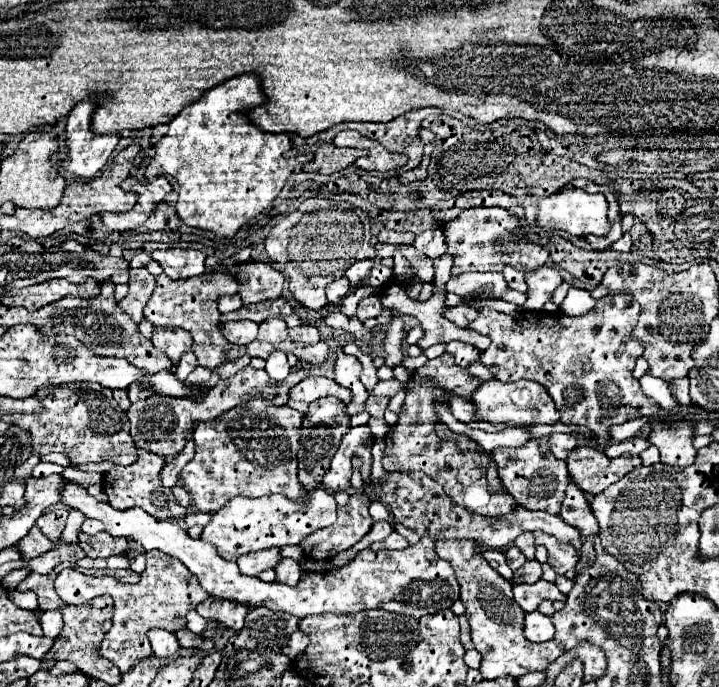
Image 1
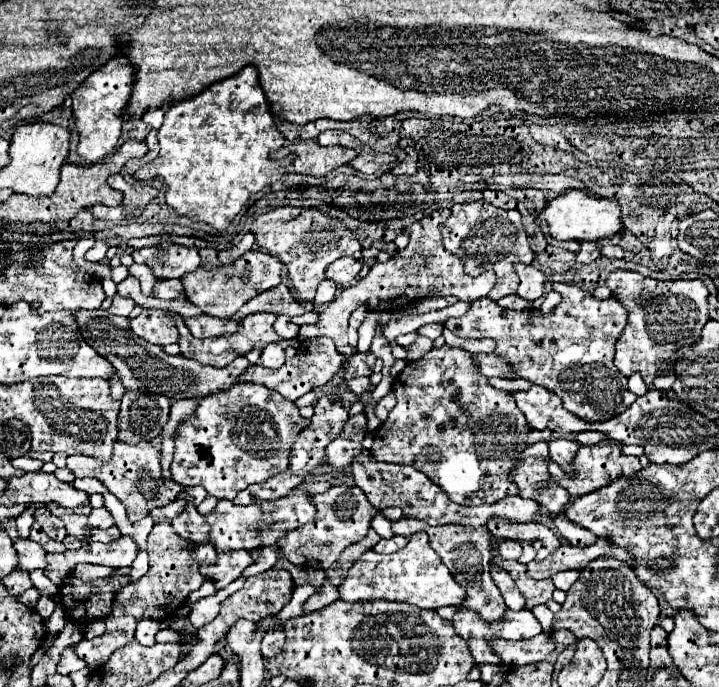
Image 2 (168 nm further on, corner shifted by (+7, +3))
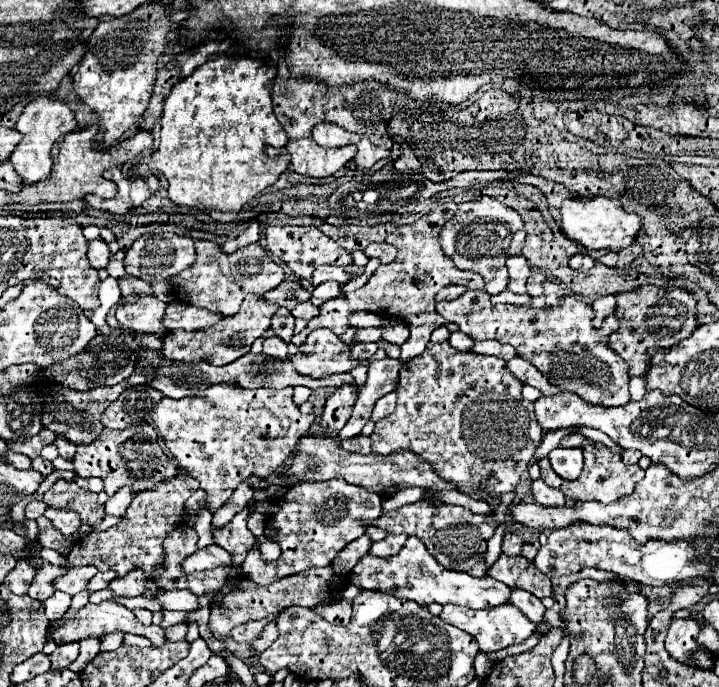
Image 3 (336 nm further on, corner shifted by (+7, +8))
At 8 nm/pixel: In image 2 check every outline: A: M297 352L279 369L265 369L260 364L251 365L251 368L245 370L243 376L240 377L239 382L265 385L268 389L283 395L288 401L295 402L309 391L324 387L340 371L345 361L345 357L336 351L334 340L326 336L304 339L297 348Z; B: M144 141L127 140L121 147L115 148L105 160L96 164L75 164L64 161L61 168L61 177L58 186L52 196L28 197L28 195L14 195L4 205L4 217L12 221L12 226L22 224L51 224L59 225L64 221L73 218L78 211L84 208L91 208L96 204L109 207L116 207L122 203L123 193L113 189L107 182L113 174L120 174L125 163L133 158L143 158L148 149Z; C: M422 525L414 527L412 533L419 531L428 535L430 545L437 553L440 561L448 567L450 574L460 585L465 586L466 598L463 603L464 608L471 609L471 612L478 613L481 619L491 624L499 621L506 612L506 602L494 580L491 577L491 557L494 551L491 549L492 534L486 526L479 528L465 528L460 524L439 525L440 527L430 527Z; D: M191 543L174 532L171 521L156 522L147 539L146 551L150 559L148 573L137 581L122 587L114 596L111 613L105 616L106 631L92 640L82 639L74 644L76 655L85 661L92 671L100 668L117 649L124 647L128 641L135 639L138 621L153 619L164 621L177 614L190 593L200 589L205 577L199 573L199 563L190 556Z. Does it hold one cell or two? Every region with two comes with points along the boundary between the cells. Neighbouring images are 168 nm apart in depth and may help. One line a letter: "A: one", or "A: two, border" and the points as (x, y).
A: one
B: one
C: one
D: one

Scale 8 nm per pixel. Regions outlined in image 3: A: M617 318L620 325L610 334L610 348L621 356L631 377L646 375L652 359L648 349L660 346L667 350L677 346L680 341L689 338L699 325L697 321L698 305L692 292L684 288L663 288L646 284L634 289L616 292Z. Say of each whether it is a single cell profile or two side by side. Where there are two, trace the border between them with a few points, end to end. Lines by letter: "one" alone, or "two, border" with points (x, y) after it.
A: one

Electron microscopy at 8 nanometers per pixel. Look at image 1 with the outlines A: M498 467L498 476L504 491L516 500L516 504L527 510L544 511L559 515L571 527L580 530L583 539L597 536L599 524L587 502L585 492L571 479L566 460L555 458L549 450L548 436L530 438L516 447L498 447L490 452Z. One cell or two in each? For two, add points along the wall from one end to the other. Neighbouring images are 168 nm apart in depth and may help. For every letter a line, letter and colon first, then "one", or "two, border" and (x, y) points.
A: two, border (569, 476), (561, 505), (557, 512), (558, 514)

